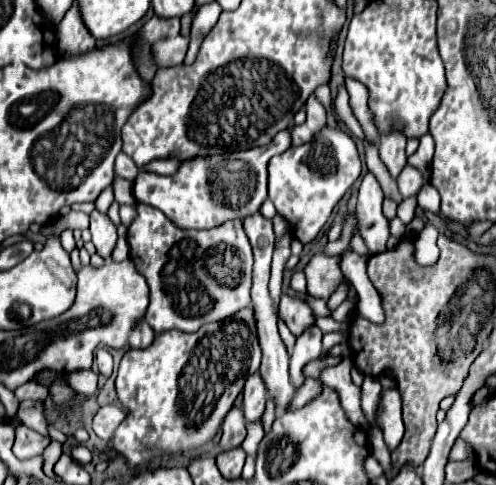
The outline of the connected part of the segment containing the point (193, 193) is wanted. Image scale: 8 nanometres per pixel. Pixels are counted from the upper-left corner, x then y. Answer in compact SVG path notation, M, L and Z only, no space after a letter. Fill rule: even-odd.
M290 128L278 132L272 144L260 148L250 148L242 152L230 152L224 156L204 156L188 160L172 176L160 176L154 172L138 172L134 180L136 202L154 206L164 212L164 216L184 230L192 228L214 228L232 218L244 218L256 212L266 200L266 164L272 156L282 154L290 148Z

